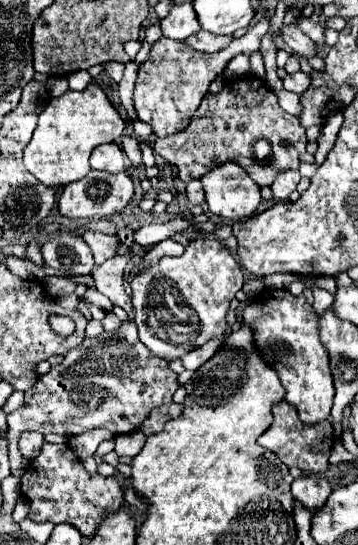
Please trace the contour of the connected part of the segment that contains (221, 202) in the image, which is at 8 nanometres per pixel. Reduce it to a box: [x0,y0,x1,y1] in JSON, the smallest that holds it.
[203,163,261,221]

